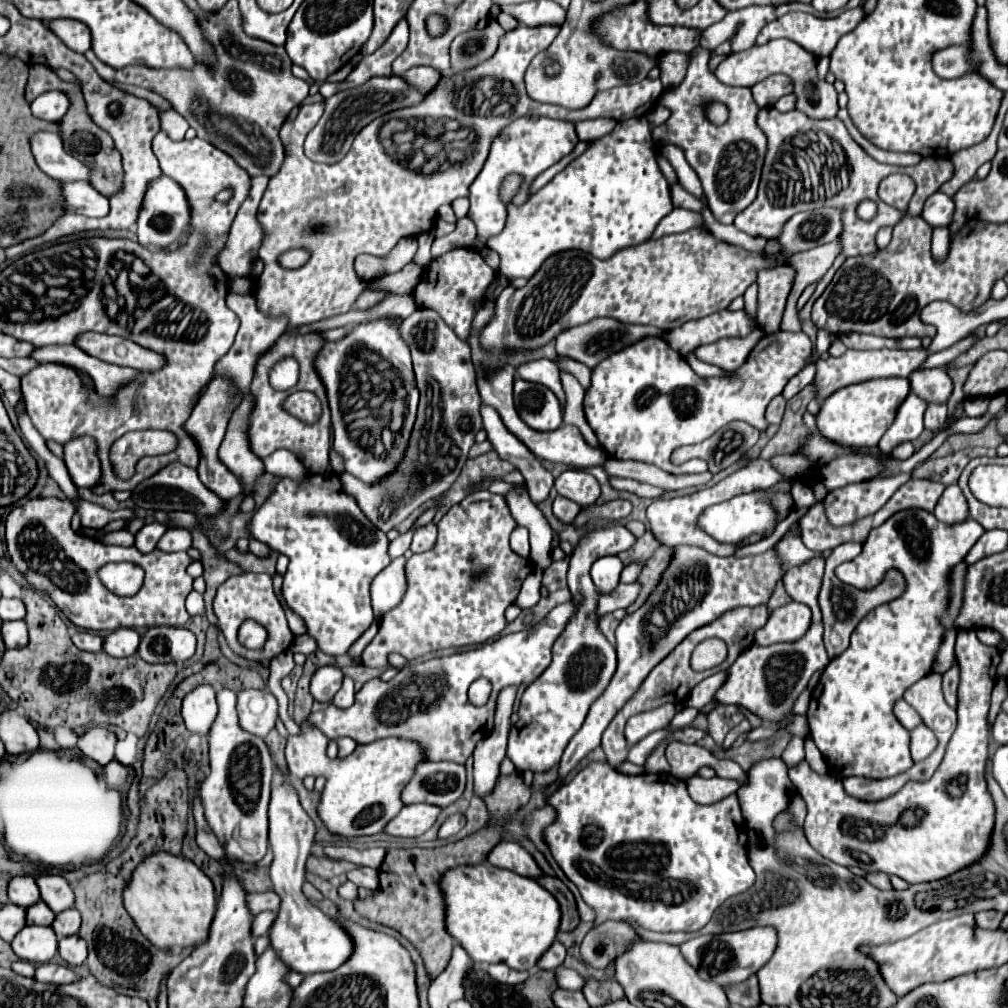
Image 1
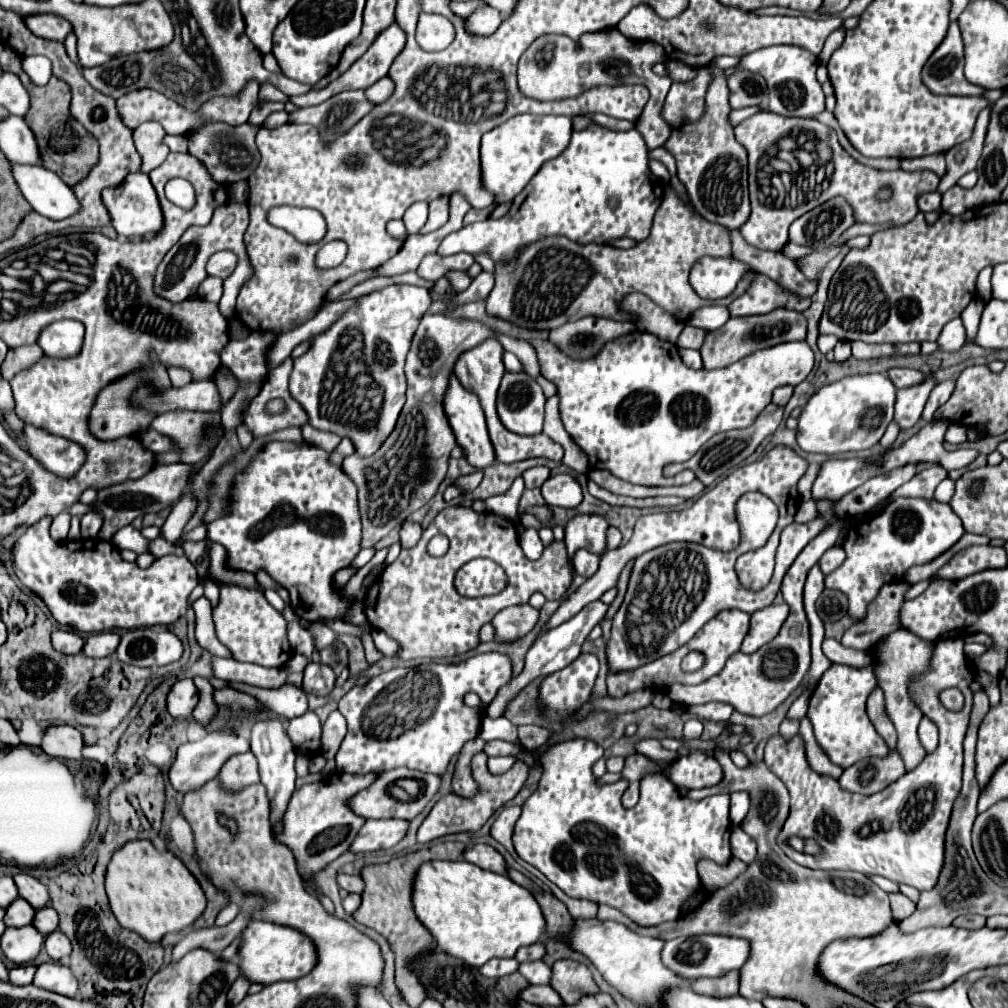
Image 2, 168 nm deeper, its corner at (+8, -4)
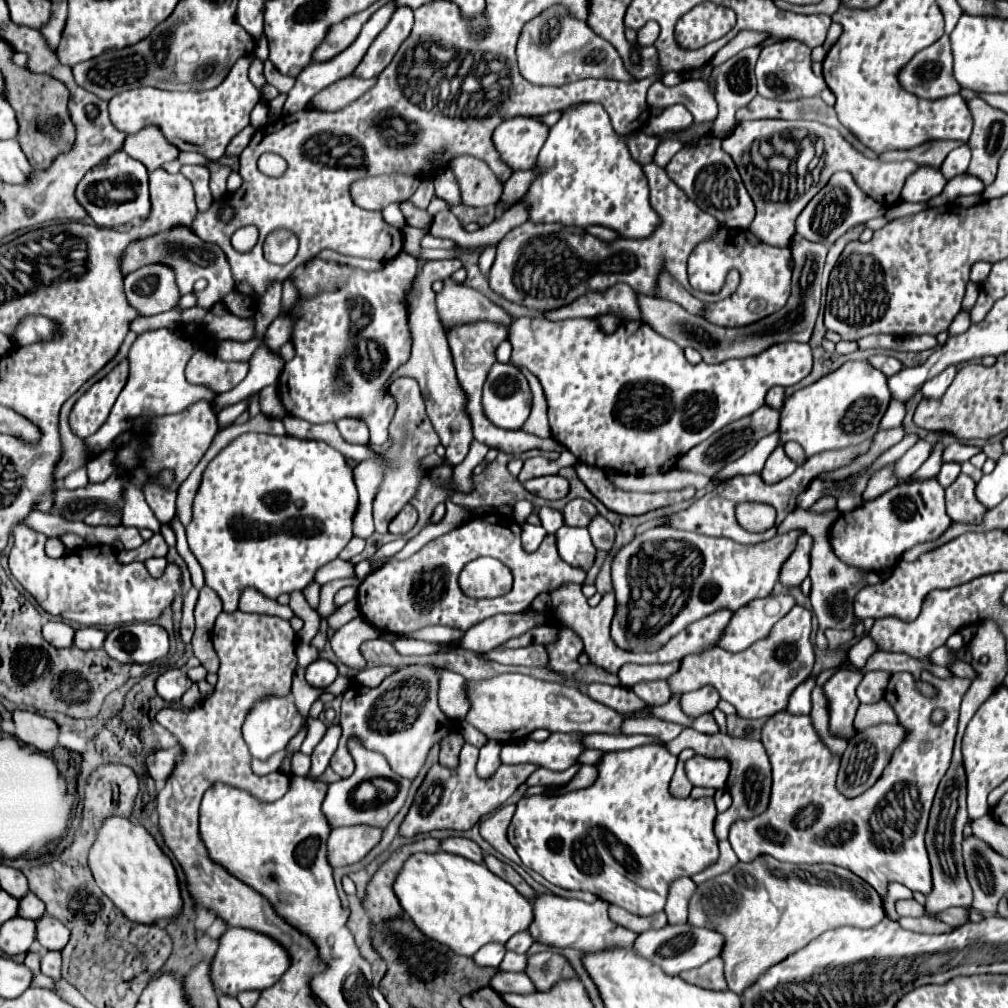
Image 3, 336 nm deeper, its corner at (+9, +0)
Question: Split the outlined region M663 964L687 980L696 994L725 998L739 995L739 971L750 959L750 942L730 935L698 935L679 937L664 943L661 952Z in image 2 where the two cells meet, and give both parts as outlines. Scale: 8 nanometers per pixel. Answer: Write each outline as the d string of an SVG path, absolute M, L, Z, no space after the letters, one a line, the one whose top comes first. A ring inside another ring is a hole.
M698 935L679 937L664 943L661 952L663 964L687 980L697 978L718 979L728 972L741 971L750 959L750 942L730 935Z
M731 971L718 978L697 978L691 981L689 986L696 994L725 998L739 995L740 974L739 971Z

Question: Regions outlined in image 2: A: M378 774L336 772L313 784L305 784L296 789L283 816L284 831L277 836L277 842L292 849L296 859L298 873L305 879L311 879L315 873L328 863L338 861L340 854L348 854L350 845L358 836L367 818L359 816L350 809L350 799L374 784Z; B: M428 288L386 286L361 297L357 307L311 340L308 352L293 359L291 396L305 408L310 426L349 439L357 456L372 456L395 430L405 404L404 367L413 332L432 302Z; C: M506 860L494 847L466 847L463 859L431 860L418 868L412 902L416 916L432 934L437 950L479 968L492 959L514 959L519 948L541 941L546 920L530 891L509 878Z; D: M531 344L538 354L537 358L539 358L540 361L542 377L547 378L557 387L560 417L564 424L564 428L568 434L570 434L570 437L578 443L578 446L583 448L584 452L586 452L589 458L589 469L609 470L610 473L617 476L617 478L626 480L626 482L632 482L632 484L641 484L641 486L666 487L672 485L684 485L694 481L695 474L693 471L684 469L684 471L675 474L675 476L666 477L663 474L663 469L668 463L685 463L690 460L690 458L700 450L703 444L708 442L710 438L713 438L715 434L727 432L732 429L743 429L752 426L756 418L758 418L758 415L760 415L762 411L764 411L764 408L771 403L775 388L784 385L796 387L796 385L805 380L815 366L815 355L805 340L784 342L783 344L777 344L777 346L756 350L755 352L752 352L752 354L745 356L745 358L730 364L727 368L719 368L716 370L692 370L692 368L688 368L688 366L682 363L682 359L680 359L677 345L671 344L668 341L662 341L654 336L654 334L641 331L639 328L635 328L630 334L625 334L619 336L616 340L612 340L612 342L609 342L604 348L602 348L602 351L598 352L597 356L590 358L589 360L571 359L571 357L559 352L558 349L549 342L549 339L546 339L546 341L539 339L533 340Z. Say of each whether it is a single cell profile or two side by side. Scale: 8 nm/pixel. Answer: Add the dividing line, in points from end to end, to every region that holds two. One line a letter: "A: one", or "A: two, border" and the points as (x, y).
A: one
B: one
C: two, border (463, 859), (476, 863), (489, 871), (506, 875)
D: one

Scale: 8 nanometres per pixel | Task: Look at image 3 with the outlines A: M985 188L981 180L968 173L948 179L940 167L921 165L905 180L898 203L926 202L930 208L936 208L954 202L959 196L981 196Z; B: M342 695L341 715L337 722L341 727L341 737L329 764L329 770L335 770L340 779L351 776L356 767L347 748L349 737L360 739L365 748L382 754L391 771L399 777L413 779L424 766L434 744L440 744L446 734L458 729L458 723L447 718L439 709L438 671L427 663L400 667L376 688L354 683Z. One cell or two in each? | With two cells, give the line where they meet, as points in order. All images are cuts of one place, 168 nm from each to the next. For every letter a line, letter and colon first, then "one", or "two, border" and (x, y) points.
A: two, border (948, 179), (940, 192), (928, 203)
B: one

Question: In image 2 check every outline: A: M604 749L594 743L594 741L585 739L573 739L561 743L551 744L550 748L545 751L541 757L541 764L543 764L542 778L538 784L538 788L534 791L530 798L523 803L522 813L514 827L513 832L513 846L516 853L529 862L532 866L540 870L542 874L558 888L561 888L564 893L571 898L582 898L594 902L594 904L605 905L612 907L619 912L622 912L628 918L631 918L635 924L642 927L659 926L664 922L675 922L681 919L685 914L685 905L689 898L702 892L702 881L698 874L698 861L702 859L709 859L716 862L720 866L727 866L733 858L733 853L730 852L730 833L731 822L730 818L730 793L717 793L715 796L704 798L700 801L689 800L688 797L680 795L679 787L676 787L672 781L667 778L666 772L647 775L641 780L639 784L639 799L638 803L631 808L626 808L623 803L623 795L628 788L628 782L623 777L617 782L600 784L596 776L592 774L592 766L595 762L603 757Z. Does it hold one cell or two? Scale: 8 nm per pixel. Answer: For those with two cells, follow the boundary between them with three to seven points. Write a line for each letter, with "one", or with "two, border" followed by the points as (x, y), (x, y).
A: one

